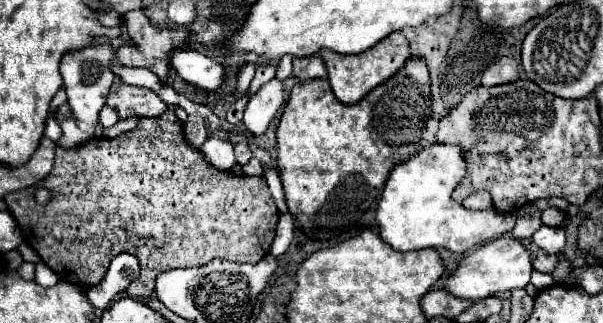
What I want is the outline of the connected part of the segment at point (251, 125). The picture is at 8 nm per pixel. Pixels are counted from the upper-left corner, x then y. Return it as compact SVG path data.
M272 78L256 92L254 98L250 98L244 110L242 122L246 132L256 138L264 136L282 104L284 104L284 82L278 78Z

